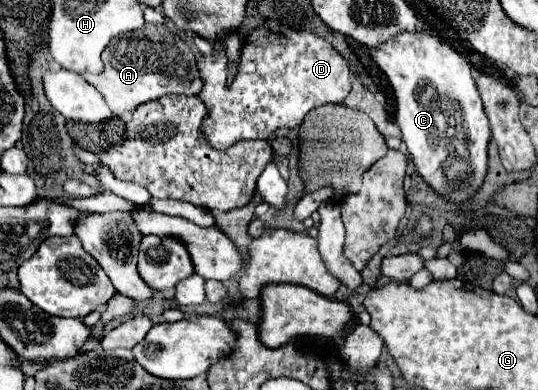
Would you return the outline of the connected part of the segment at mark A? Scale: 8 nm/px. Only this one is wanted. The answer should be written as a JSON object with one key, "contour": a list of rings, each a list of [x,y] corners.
{"contour":[[[145,23],[141,29],[127,35],[115,37],[109,53],[103,55],[103,71],[99,75],[89,73],[87,81],[103,93],[115,115],[131,113],[141,103],[159,99],[163,95],[199,95],[203,89],[197,57],[189,45],[177,33],[171,33],[165,25],[151,23]]]}

